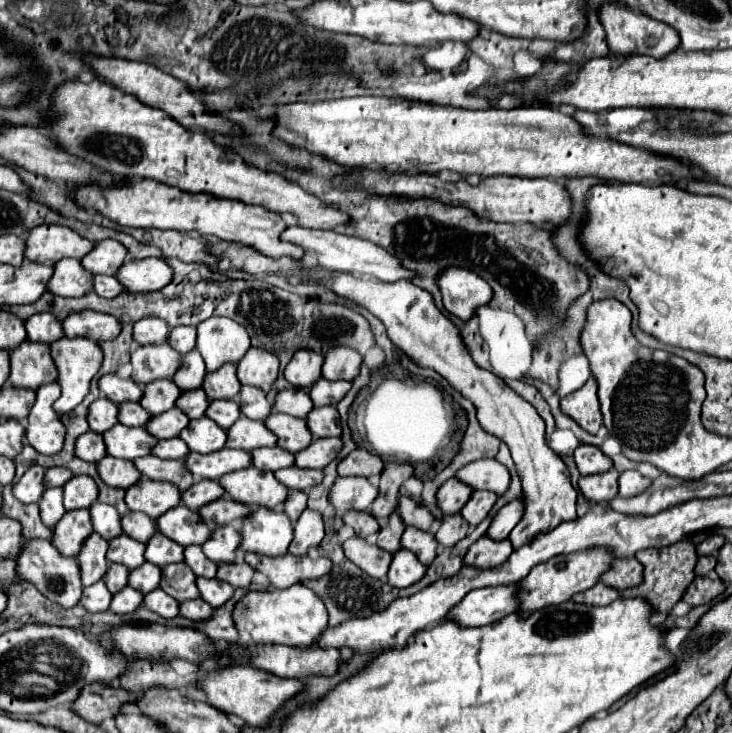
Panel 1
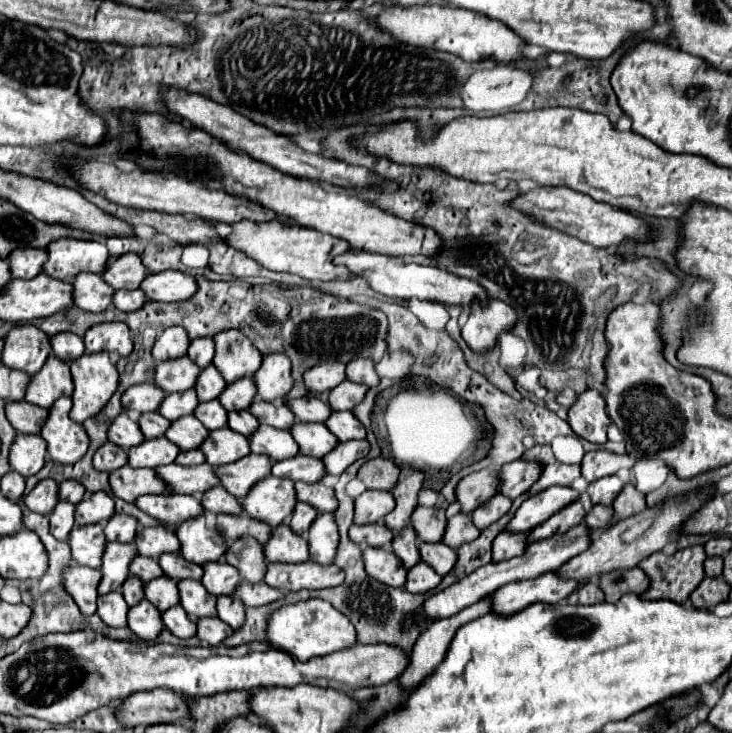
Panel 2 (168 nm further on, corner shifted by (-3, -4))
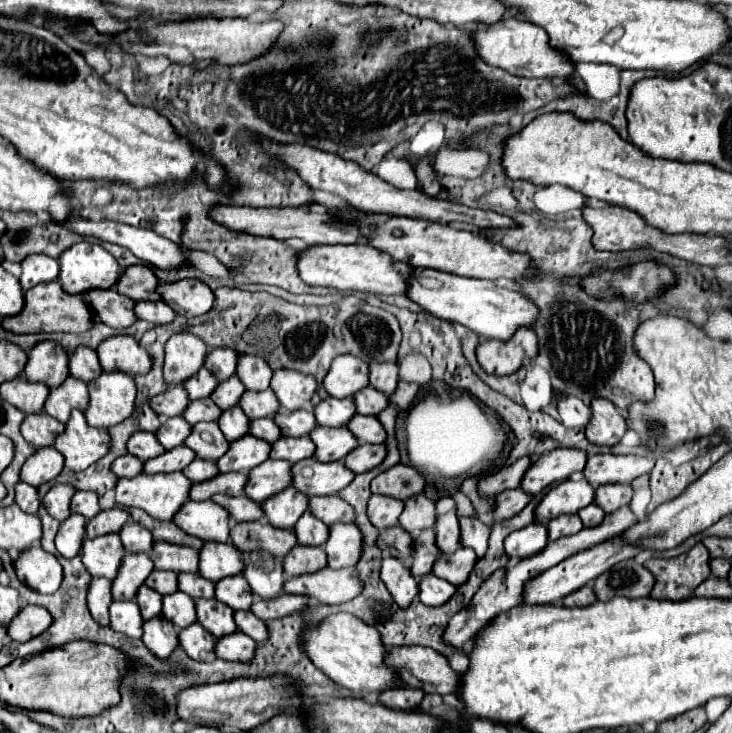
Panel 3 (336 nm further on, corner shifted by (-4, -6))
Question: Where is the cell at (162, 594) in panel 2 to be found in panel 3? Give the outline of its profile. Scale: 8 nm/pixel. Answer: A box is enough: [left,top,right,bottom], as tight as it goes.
[164,591,198,629]

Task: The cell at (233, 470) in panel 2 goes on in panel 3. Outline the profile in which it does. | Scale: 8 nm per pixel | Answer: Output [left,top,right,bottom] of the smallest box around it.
[246,459,292,503]

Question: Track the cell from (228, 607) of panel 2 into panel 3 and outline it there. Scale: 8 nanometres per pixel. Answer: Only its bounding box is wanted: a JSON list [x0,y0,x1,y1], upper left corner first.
[234,611,268,645]

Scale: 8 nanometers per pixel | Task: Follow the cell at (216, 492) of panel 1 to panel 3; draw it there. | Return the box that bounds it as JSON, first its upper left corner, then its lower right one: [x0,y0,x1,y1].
[214,495,264,521]

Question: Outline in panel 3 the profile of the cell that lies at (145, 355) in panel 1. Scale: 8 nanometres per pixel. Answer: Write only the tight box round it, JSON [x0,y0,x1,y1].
[184,367,218,401]

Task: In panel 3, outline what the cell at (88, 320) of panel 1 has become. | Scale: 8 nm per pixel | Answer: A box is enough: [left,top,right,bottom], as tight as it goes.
[98,335,152,375]

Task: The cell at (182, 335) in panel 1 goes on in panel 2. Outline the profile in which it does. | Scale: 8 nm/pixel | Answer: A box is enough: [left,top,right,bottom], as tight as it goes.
[187,337,213,369]

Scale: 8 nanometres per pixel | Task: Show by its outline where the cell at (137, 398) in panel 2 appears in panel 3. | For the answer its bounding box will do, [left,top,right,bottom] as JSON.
[152,387,190,417]

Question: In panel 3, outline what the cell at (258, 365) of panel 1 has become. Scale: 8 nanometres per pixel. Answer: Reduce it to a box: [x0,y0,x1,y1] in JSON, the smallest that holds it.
[270,371,318,411]

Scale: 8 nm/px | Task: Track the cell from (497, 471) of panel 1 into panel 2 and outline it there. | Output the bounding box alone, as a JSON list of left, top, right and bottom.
[499,459,541,499]

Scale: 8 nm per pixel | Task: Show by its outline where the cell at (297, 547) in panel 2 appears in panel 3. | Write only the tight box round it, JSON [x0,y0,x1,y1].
[284,547,328,577]

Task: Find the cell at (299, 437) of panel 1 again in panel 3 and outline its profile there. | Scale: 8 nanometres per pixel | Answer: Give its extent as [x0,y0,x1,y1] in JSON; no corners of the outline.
[310,427,358,463]

